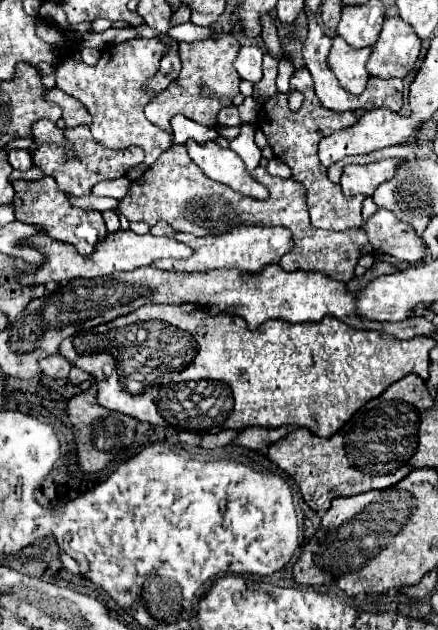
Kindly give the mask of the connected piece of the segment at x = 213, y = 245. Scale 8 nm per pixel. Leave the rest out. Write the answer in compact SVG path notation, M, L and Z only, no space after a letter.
M159 221L151 227L153 235L173 235L175 239L189 245L195 253L191 259L183 261L155 261L157 269L173 269L173 271L187 271L187 273L207 273L215 269L237 269L241 273L259 273L269 263L279 263L285 253L295 247L291 231L287 227L261 227L261 225L237 225L219 235L205 235L195 237L191 233L175 233L169 229L167 223Z

